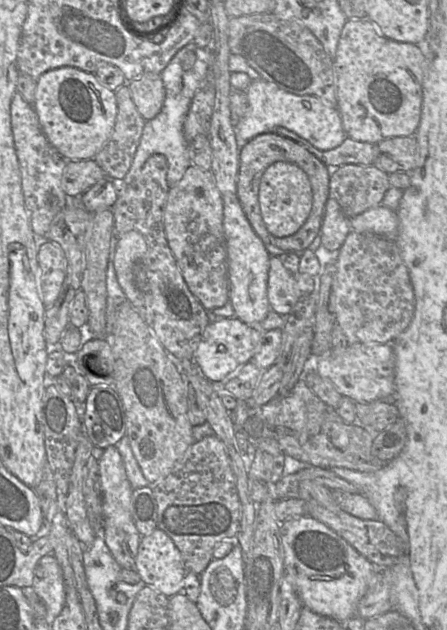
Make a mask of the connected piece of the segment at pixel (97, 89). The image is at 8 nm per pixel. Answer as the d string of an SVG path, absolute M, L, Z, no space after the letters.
M72 66L39 77L33 107L49 143L67 161L94 159L111 137L118 114L115 91L103 86L94 73Z

